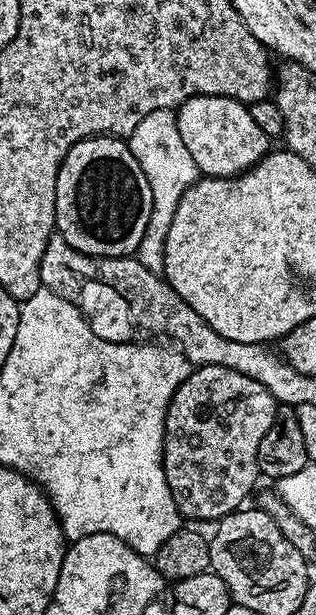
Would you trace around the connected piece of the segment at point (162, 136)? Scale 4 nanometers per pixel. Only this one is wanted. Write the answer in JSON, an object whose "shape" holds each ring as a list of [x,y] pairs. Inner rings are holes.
{"shape":[[[170,108],[153,110],[153,114],[145,114],[145,118],[141,118],[141,122],[137,122],[137,126],[131,132],[129,143],[133,158],[137,158],[145,178],[149,178],[149,190],[153,194],[153,210],[149,214],[149,226],[145,226],[145,234],[139,243],[137,259],[149,270],[162,273],[163,246],[169,232],[169,222],[173,220],[181,194],[185,194],[188,186],[195,183],[197,169],[185,142],[181,142],[175,112]]]}

